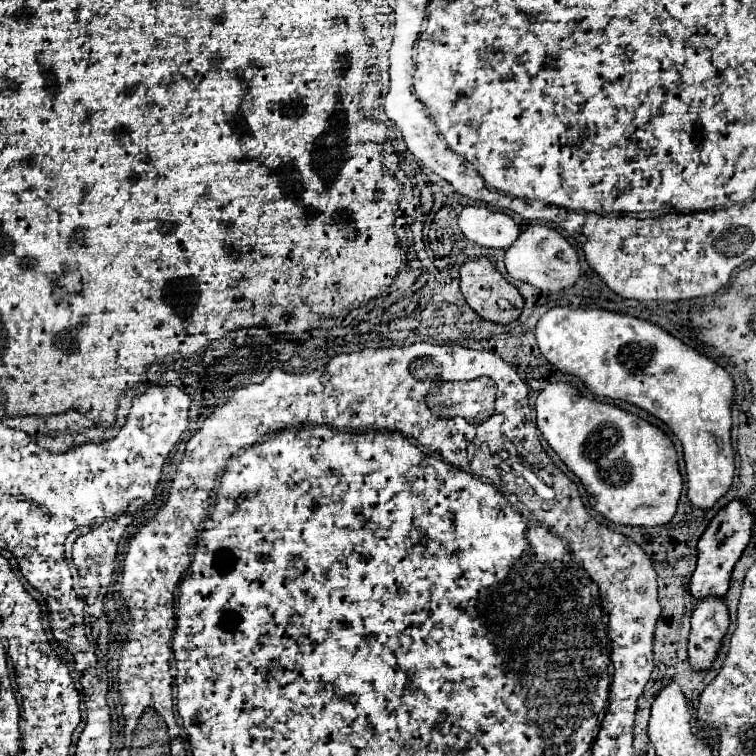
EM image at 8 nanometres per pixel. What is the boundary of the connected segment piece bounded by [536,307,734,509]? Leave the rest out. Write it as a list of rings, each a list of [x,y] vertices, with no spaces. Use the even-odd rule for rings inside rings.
[[[554,307],[536,325],[540,353],[558,371],[578,377],[592,395],[620,399],[662,419],[684,447],[688,499],[698,509],[712,509],[734,479],[730,443],[734,381],[712,359],[696,353],[658,325],[582,307]]]

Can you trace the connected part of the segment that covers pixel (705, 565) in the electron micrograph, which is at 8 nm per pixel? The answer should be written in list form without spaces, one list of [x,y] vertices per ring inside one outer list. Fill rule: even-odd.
[[[742,501],[728,503],[710,521],[708,529],[704,531],[704,535],[698,541],[698,565],[696,565],[696,571],[694,571],[694,575],[690,579],[690,587],[688,587],[688,591],[694,599],[724,597],[726,595],[732,569],[750,541],[752,523],[754,523],[754,515],[748,511],[746,503],[742,503]]]

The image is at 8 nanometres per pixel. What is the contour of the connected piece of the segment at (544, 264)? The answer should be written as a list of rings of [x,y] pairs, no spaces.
[[[532,225],[520,233],[518,241],[510,249],[506,249],[506,271],[512,279],[530,283],[538,289],[562,291],[578,281],[582,267],[574,247],[556,229],[548,225]]]

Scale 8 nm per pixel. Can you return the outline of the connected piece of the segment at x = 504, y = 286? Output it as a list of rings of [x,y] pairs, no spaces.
[[[482,257],[482,259],[468,259],[462,269],[460,269],[460,287],[464,293],[464,299],[468,301],[468,305],[486,321],[492,323],[512,323],[520,317],[522,309],[524,309],[524,297],[518,293],[518,289],[514,285],[510,285],[500,271],[496,269],[496,265]]]

